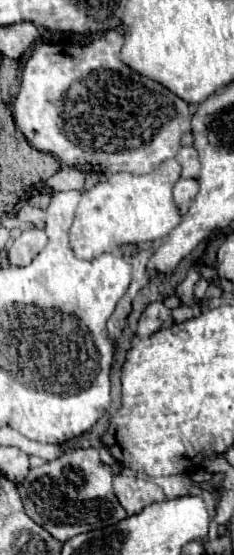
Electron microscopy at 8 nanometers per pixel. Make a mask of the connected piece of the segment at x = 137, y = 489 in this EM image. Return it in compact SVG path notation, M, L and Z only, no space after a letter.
M116 475L114 493L128 515L138 513L138 509L144 509L146 505L150 505L150 501L164 501L164 493L158 485L138 479L134 475L130 475L130 477Z

